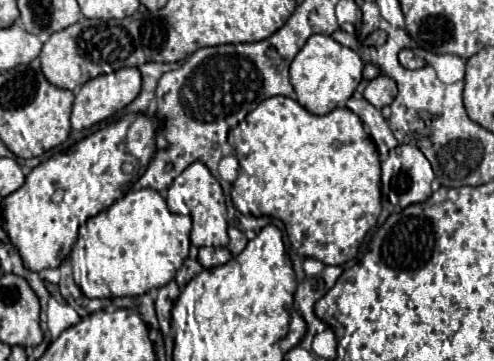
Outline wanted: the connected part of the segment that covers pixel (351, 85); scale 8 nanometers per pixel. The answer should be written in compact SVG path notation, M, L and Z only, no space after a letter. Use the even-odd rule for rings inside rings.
M314 34L290 64L290 84L294 86L296 100L308 112L322 116L332 112L354 94L356 86L362 80L362 68L364 64L354 50L338 44L332 36Z

